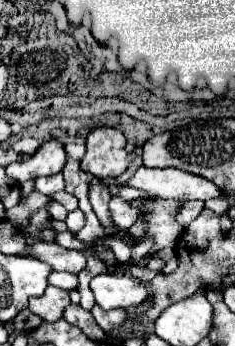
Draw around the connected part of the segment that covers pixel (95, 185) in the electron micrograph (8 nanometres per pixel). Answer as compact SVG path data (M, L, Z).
M89 175L89 201L91 201L91 205L93 205L93 211L95 211L97 219L99 219L101 225L105 227L105 233L107 233L107 235L113 235L113 233L115 233L115 227L113 227L113 223L111 223L111 219L109 219L109 209L107 209L109 199L111 199L109 187L107 187L101 179Z

